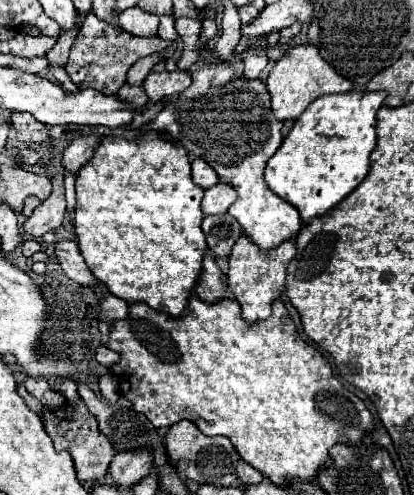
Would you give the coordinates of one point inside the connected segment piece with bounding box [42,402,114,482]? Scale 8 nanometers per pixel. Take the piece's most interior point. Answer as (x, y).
(72, 428)

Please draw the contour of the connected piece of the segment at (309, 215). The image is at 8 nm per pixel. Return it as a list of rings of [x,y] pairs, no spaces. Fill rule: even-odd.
[[[354,90],[346,94],[328,94],[314,100],[302,116],[294,122],[294,128],[284,138],[282,146],[276,154],[268,160],[264,180],[268,188],[280,196],[282,200],[290,202],[302,216],[302,222],[308,224],[314,218],[322,218],[334,206],[338,206],[368,174],[370,170],[370,154],[376,146],[376,112],[382,106],[386,92],[364,92]]]

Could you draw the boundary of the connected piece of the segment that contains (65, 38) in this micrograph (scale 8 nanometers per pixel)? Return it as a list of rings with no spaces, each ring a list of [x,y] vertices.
[[[76,26],[74,30],[62,30],[62,34],[60,34],[58,42],[56,42],[56,44],[54,44],[54,48],[46,54],[46,58],[48,58],[48,62],[50,62],[50,66],[52,66],[52,68],[56,68],[56,66],[64,68],[64,66],[66,66],[68,52],[70,52],[70,46],[72,46],[72,42],[74,42],[74,38],[76,38],[76,34],[78,34],[78,26]]]

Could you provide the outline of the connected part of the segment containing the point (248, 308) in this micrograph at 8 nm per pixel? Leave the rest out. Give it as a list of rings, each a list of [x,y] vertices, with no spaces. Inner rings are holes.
[[[244,234],[238,238],[236,246],[230,254],[230,270],[228,270],[228,286],[242,308],[242,318],[248,324],[266,320],[272,310],[272,302],[284,296],[286,292],[286,266],[296,256],[296,242],[282,242],[278,250],[270,254],[260,254],[260,250],[250,242]]]

